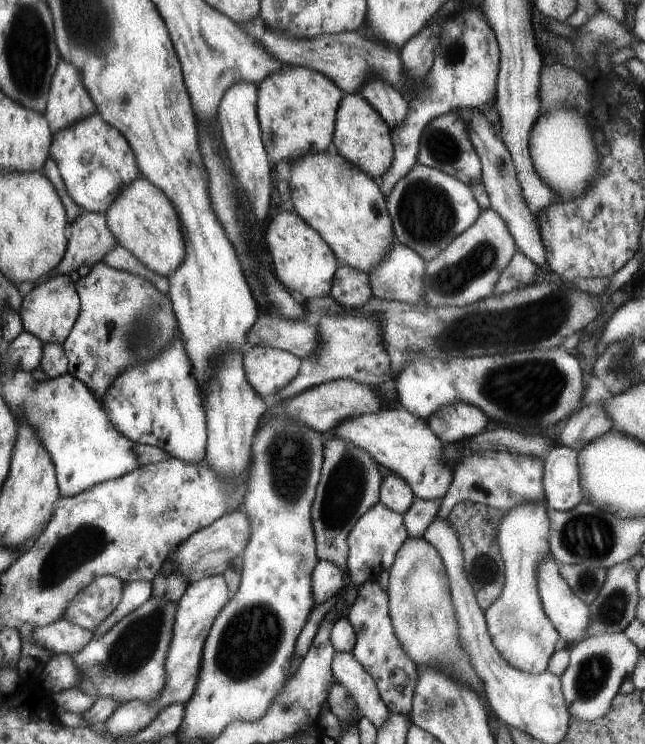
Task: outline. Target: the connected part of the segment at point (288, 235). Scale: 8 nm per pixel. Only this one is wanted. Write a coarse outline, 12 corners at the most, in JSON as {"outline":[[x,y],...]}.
{"outline":[[300,217],[265,225],[277,279],[304,300],[328,296],[338,260]]}

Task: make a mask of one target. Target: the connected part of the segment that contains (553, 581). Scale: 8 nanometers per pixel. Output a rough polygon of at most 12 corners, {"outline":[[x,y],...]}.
{"outline":[[551,553],[535,571],[539,596],[560,640],[588,636],[589,605],[560,575]]}

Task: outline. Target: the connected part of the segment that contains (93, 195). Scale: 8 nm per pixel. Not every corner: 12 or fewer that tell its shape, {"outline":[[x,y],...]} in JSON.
{"outline":[[98,111],[53,134],[72,200],[106,214],[141,175]]}

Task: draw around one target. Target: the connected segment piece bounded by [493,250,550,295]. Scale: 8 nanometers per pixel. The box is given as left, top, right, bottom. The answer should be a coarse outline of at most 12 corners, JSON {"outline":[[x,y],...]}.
{"outline":[[517,250],[494,285],[501,295],[534,282],[538,268]]}

